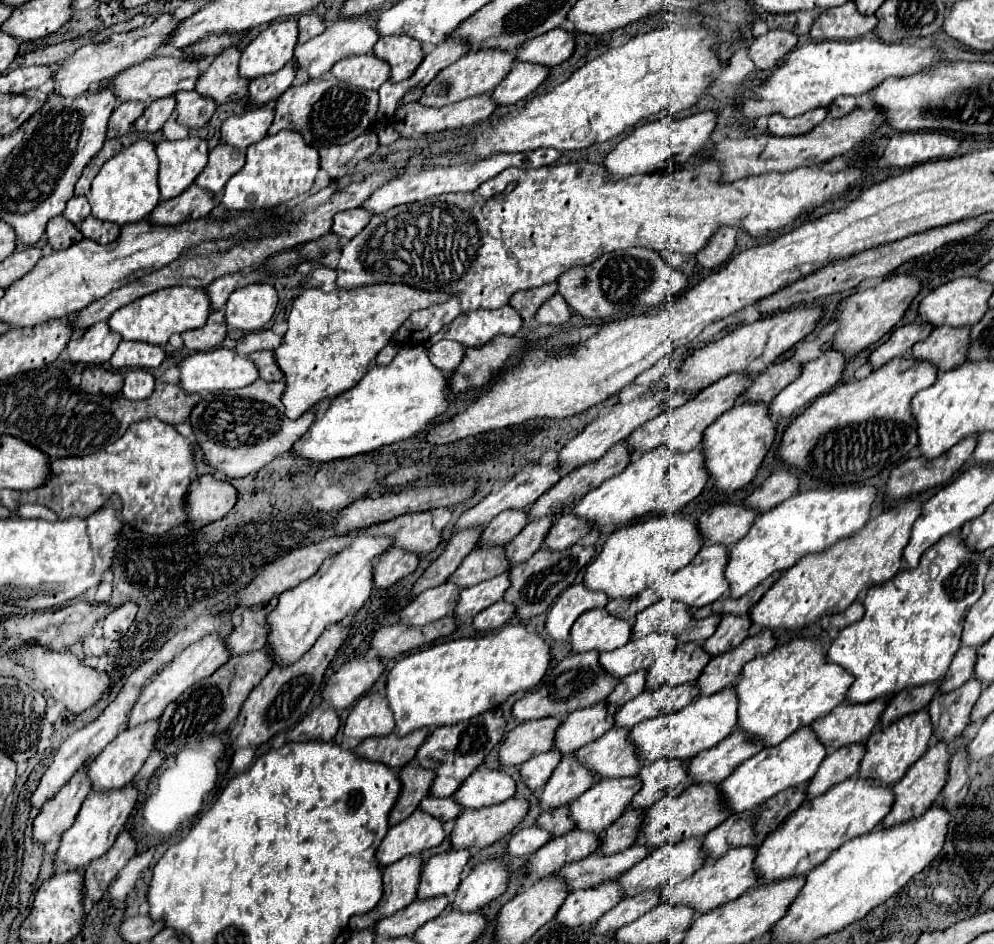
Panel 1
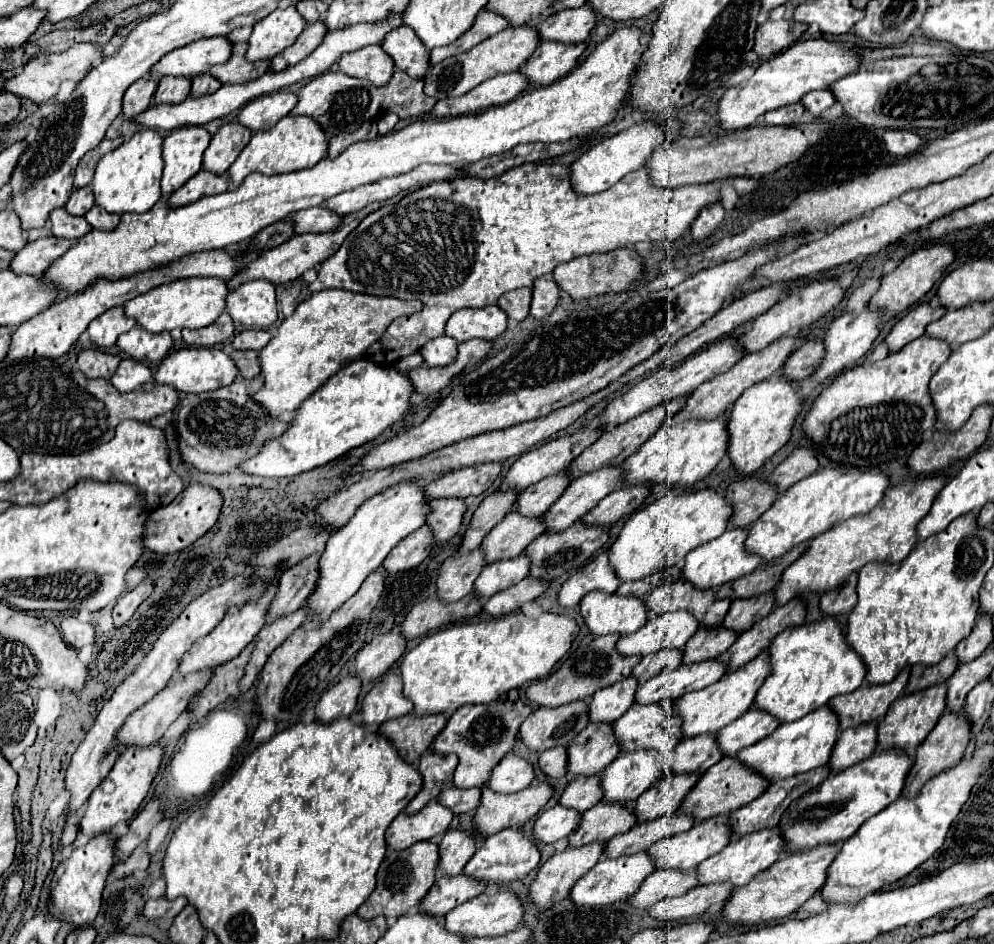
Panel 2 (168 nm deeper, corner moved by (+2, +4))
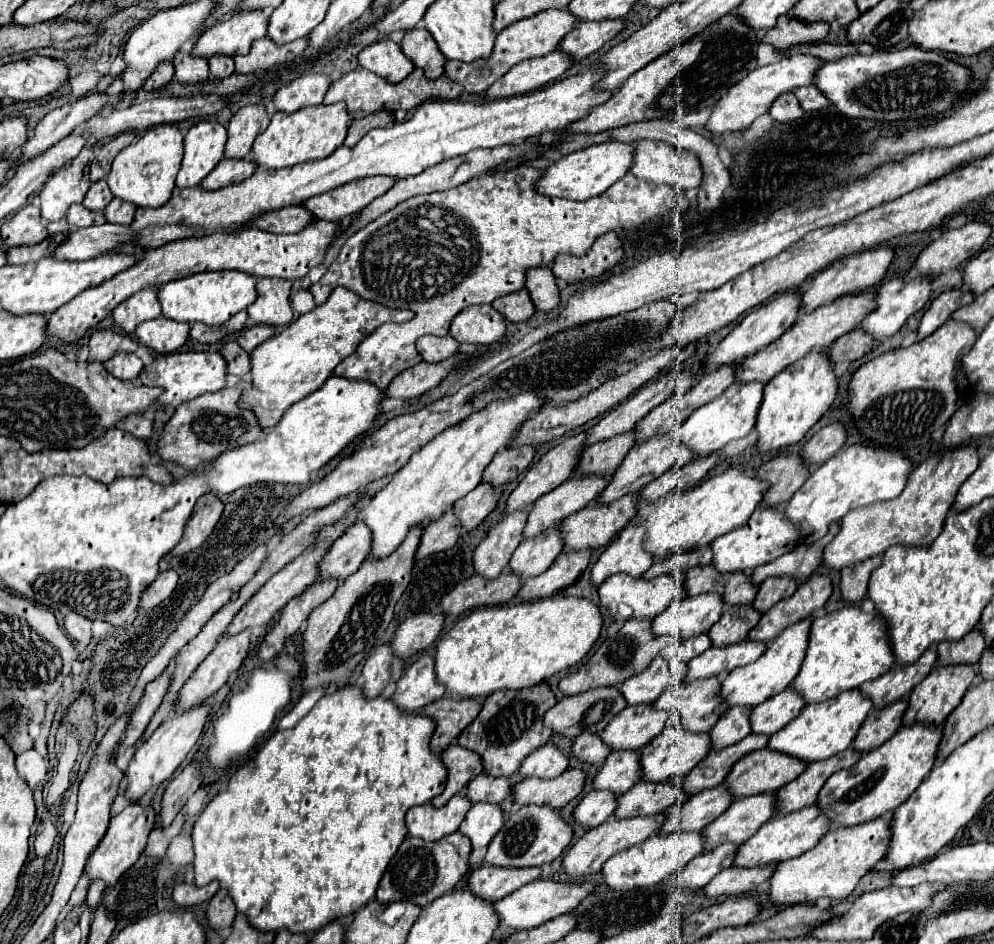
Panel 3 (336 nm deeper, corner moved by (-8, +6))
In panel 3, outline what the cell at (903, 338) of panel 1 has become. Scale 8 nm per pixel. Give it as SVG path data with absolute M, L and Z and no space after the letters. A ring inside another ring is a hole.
M950 290L950 292L942 292L932 306L926 310L920 328L918 328L918 340L924 340L926 336L930 336L934 330L938 330L950 316L954 310L960 308L960 300L962 300L964 292L962 290Z

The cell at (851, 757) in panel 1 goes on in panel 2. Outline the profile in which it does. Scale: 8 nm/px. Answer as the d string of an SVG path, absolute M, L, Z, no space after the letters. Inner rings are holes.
M862 724L862 728L850 728L850 732L842 732L832 756L828 760L828 768L832 772L850 768L876 750L876 724Z

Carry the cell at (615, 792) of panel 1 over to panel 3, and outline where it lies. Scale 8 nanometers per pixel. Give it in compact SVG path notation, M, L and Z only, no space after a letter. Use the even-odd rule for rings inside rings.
M674 726L666 728L662 734L658 734L652 742L648 742L642 750L642 768L644 768L644 778L648 782L664 782L674 776L686 776L700 760L708 756L712 750L710 734L708 732L690 732L684 726Z

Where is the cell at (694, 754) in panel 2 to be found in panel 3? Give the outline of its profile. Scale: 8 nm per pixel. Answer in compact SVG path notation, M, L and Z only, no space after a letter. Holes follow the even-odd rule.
M732 706L730 710L720 716L718 724L710 730L712 736L712 750L722 750L724 746L732 746L740 742L744 736L752 732L750 728L750 710L744 706Z

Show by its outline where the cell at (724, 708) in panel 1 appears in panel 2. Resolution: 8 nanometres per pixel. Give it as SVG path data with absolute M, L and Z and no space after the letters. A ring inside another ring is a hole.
M762 652L760 656L750 660L740 670L724 674L716 684L674 700L672 712L682 720L682 738L694 738L700 734L714 734L714 732L722 730L724 726L728 726L730 722L734 722L736 718L740 718L752 706L754 692L762 686L762 680L768 670L770 668L766 664L766 652Z

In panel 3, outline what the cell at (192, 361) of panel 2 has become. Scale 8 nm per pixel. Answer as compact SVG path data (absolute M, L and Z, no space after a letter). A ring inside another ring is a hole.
M172 352L166 356L156 356L150 366L144 366L138 374L138 380L144 386L158 386L162 394L158 396L156 404L166 406L170 402L188 402L206 392L218 392L224 388L224 358L218 352Z

